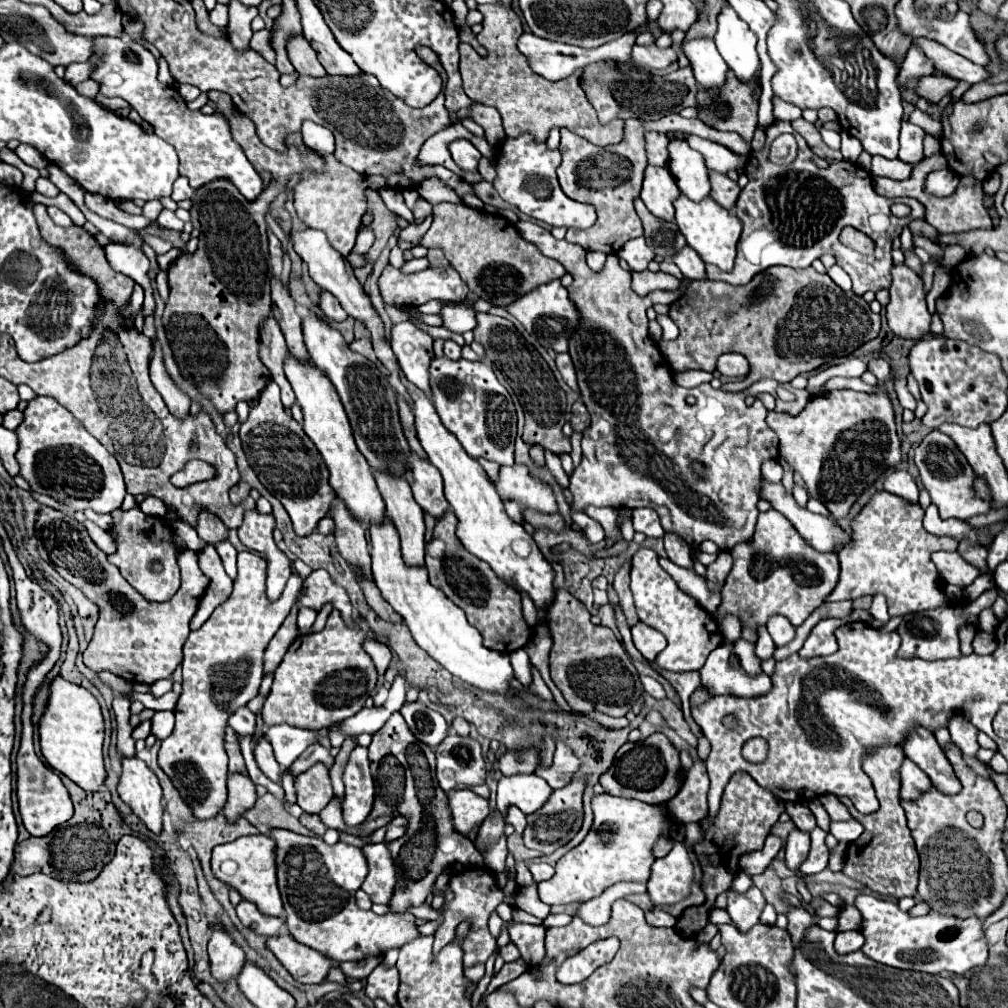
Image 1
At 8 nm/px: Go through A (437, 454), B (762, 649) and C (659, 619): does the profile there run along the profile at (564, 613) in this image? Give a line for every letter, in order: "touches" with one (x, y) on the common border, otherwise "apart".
A: touches (552, 600)
B: apart
C: apart

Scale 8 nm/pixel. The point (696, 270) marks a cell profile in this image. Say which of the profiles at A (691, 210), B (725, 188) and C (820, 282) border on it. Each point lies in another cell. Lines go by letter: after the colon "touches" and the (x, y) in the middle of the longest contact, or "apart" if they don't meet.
A: touches (696, 252)
B: apart
C: touches (697, 279)

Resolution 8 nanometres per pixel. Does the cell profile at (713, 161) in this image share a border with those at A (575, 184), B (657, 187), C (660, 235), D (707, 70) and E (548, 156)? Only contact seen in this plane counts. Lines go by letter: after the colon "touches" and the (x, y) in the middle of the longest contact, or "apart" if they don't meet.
A: touches (719, 144)
B: apart
C: apart
D: apart
E: apart

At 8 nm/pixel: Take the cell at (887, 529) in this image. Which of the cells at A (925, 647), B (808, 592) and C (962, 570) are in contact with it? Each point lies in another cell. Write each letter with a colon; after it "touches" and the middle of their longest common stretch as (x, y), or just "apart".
A: touches (926, 610)
B: touches (838, 576)
C: touches (933, 561)

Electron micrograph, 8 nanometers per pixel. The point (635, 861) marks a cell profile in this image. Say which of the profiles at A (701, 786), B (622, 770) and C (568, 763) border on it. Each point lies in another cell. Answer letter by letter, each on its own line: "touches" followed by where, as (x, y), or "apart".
A: touches (669, 815)
B: touches (634, 799)
C: apart

